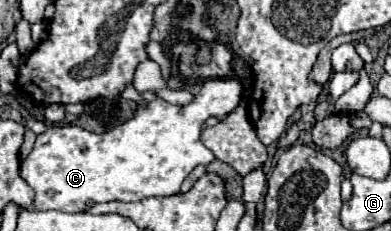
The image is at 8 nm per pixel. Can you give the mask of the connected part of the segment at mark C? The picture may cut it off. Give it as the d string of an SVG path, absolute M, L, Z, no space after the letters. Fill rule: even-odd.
M209 78L203 82L195 100L187 106L173 106L161 98L149 102L145 108L137 108L135 118L109 130L105 134L93 134L79 126L51 126L37 136L31 154L23 160L23 180L33 188L33 206L37 210L61 210L61 212L87 212L99 202L139 202L151 196L177 194L185 176L197 164L209 164L215 160L213 152L203 146L199 134L209 116L225 116L241 102L243 84L237 78Z

